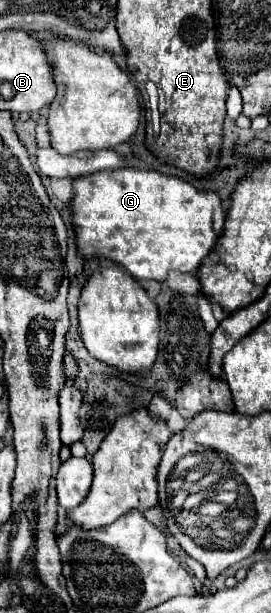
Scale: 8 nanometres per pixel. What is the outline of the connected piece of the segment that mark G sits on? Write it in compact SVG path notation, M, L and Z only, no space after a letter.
M120 169L98 171L74 179L76 195L72 199L74 227L78 249L84 257L104 257L122 265L138 281L154 279L166 281L170 271L196 275L202 261L214 251L226 221L226 209L216 191L198 191L194 185L180 177L164 175L152 169Z

